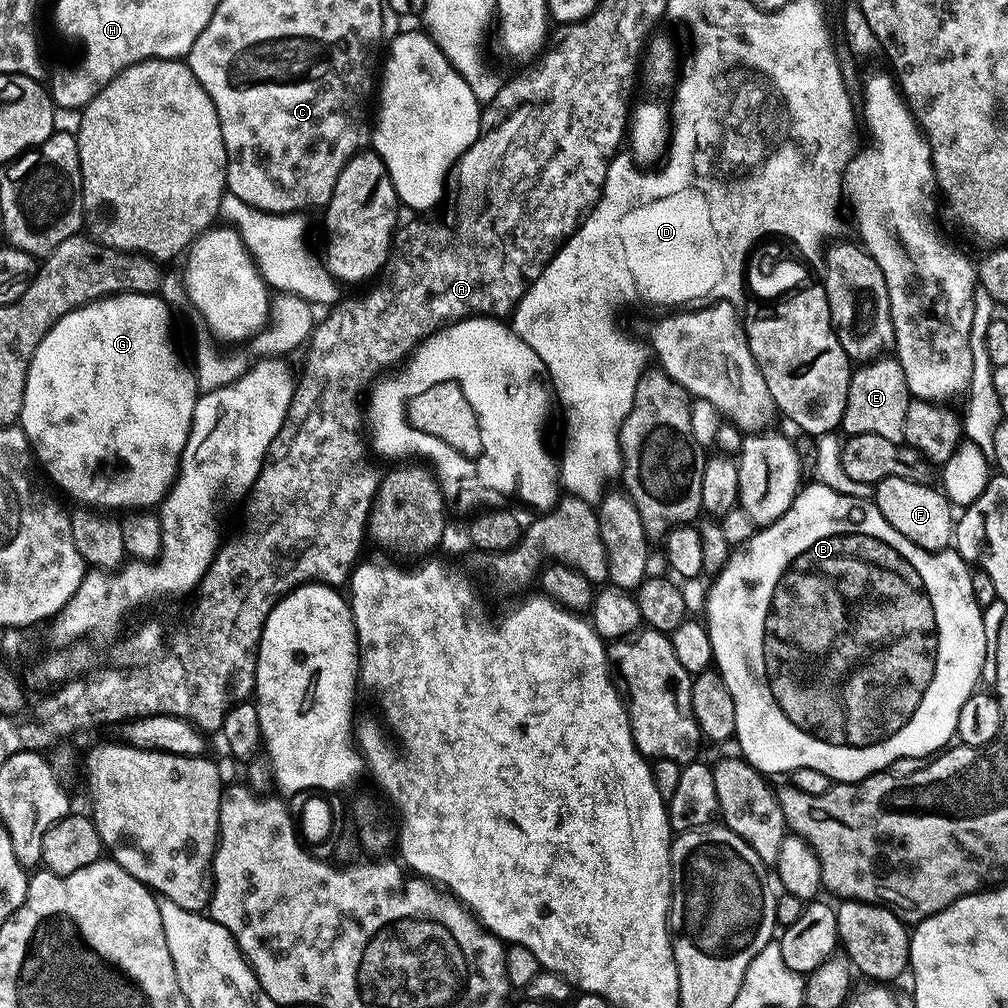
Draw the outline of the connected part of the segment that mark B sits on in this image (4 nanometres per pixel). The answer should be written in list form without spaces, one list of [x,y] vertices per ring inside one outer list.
[[[819,482],[811,483],[805,483],[801,487],[790,506],[790,510],[786,510],[786,514],[782,514],[782,518],[778,518],[773,524],[756,530],[744,544],[729,552],[724,568],[714,576],[711,581],[713,584],[708,588],[708,597],[704,600],[705,617],[703,616],[703,619],[706,621],[706,627],[710,634],[710,646],[712,647],[715,671],[719,672],[721,678],[726,682],[726,690],[730,690],[730,698],[734,700],[734,722],[736,723],[734,740],[735,743],[740,743],[739,755],[761,774],[769,774],[768,772],[791,774],[799,768],[809,768],[810,770],[822,770],[822,774],[826,774],[829,781],[849,784],[855,780],[873,776],[876,772],[891,769],[893,767],[891,764],[895,760],[917,759],[916,761],[919,761],[921,758],[935,757],[937,753],[947,749],[953,743],[956,736],[956,727],[958,726],[958,710],[962,710],[966,698],[970,698],[972,693],[977,691],[979,684],[976,683],[979,682],[980,676],[982,677],[984,672],[984,659],[986,658],[986,630],[982,630],[984,613],[975,601],[972,590],[972,572],[966,561],[960,557],[959,552],[955,550],[945,550],[943,552],[922,550],[918,546],[914,546],[914,542],[910,542],[910,538],[902,538],[902,534],[898,534],[898,530],[894,530],[894,526],[890,526],[890,522],[886,522],[886,518],[882,518],[882,510],[878,510],[878,506],[871,499],[863,500],[860,497],[847,496]]]

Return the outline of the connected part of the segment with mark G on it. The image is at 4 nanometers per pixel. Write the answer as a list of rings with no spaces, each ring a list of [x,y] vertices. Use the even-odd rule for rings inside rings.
[[[124,292],[121,296],[105,296],[102,300],[95,300],[92,304],[58,318],[58,322],[54,322],[46,338],[38,342],[38,350],[34,350],[30,370],[26,374],[24,401],[18,424],[23,428],[28,443],[32,445],[34,459],[42,469],[43,475],[49,481],[52,479],[70,499],[77,500],[80,503],[77,505],[87,506],[92,510],[100,510],[96,508],[152,510],[164,503],[164,497],[176,481],[176,476],[180,472],[180,459],[186,450],[186,442],[192,429],[198,389],[193,369],[188,364],[187,368],[183,358],[176,353],[176,344],[172,341],[171,315],[173,313],[170,308],[156,294],[147,296]]]

